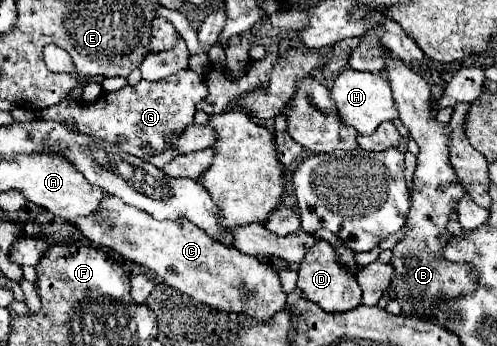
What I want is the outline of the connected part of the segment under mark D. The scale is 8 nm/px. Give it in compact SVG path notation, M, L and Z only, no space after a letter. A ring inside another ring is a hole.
M317 240L317 244L307 252L305 260L299 266L299 280L297 288L303 292L303 296L315 304L319 304L325 312L347 312L361 304L361 288L355 284L353 278L347 276L347 272L337 264L335 252L329 242Z

